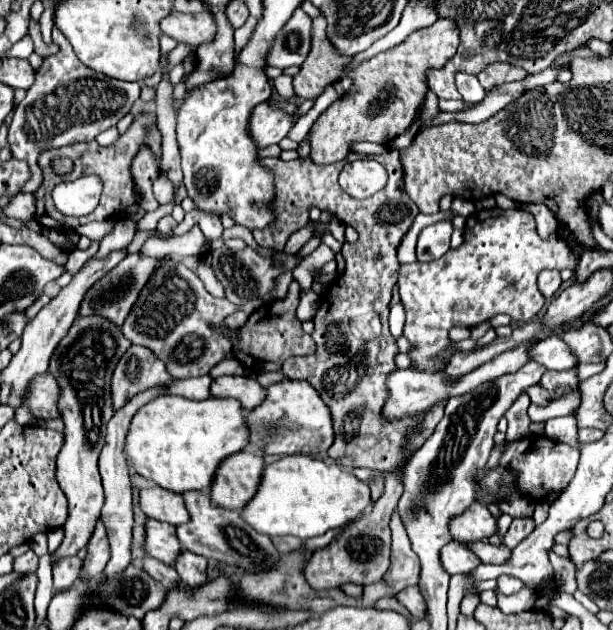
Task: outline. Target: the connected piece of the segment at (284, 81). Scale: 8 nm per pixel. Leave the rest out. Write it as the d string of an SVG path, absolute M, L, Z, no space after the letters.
M280 75L278 79L274 79L274 89L278 91L278 95L280 97L284 97L284 99L290 99L290 97L294 97L294 89L292 89L292 77L288 77L288 75Z

